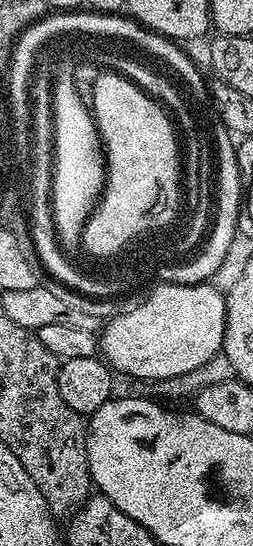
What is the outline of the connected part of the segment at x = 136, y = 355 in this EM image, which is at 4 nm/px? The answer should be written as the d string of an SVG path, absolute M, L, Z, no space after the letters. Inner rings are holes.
M161 283L158 286L146 301L139 302L134 309L129 309L126 313L118 312L104 322L99 333L99 353L114 374L126 373L137 381L160 383L172 377L187 375L222 352L225 344L225 293L217 290L213 283Z

